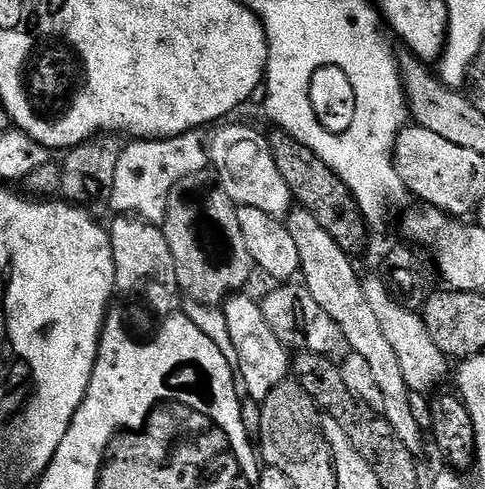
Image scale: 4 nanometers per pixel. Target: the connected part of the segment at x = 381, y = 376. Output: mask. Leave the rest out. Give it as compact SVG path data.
M294 207L284 223L296 243L296 251L300 251L300 275L304 280L304 286L320 306L328 311L329 318L340 327L343 342L347 346L350 344L349 352L368 359L374 382L380 386L384 398L384 407L380 412L392 427L392 431L396 431L400 443L404 443L404 447L408 447L408 451L415 455L421 454L424 430L417 425L412 415L410 388L408 383L404 383L400 362L396 360L396 354L393 353L388 339L382 332L380 322L372 312L372 303L368 303L368 298L364 295L363 278L358 277L357 271L354 270L354 265L350 262L351 254L342 250L339 243L320 227L314 214L310 214L306 209Z

